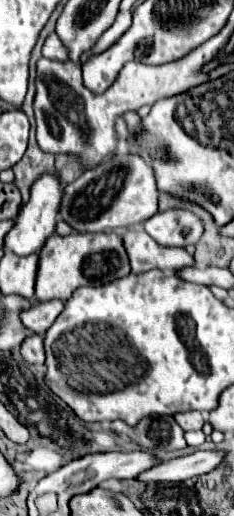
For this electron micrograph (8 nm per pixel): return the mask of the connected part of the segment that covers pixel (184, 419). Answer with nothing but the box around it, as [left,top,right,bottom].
[173,412,205,432]

